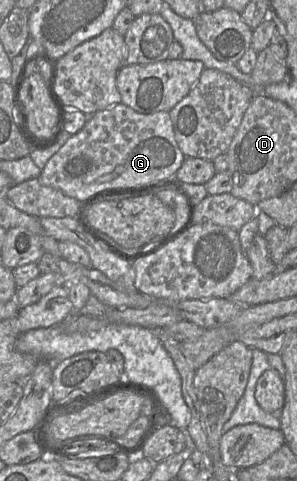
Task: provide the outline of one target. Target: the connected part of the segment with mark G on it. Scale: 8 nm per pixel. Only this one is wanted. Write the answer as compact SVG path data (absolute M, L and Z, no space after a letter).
M121 102L88 115L84 127L47 161L38 180L81 200L106 189L140 187L173 179L184 160L169 111L143 114Z

